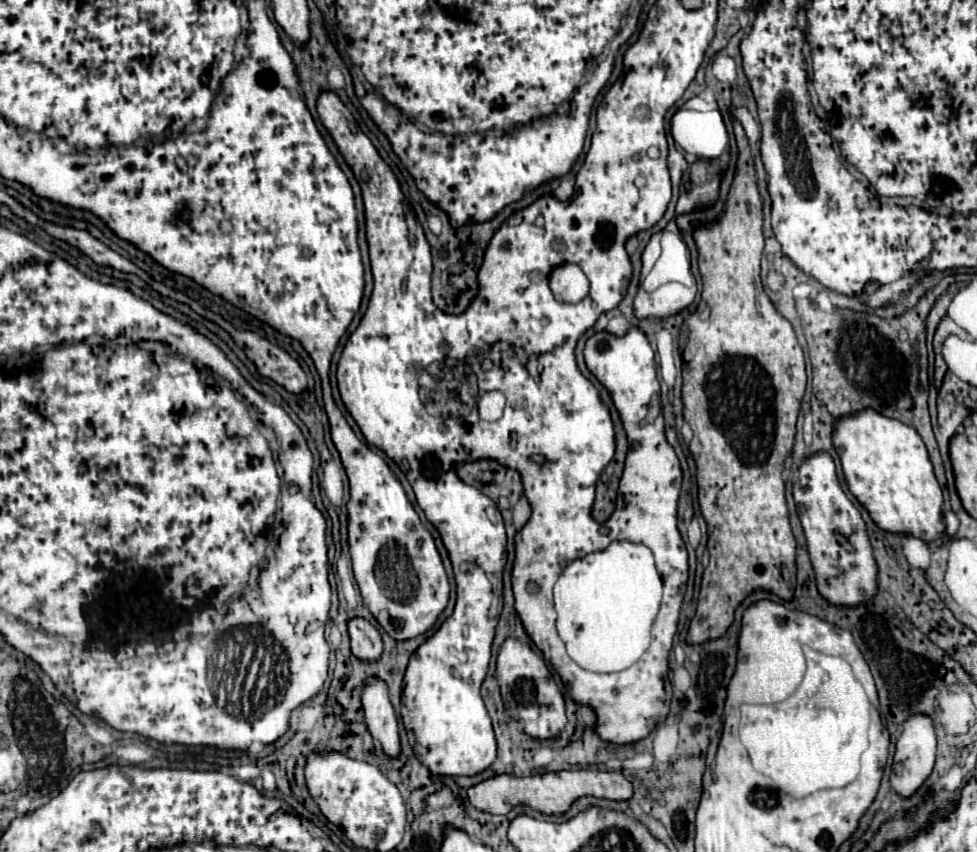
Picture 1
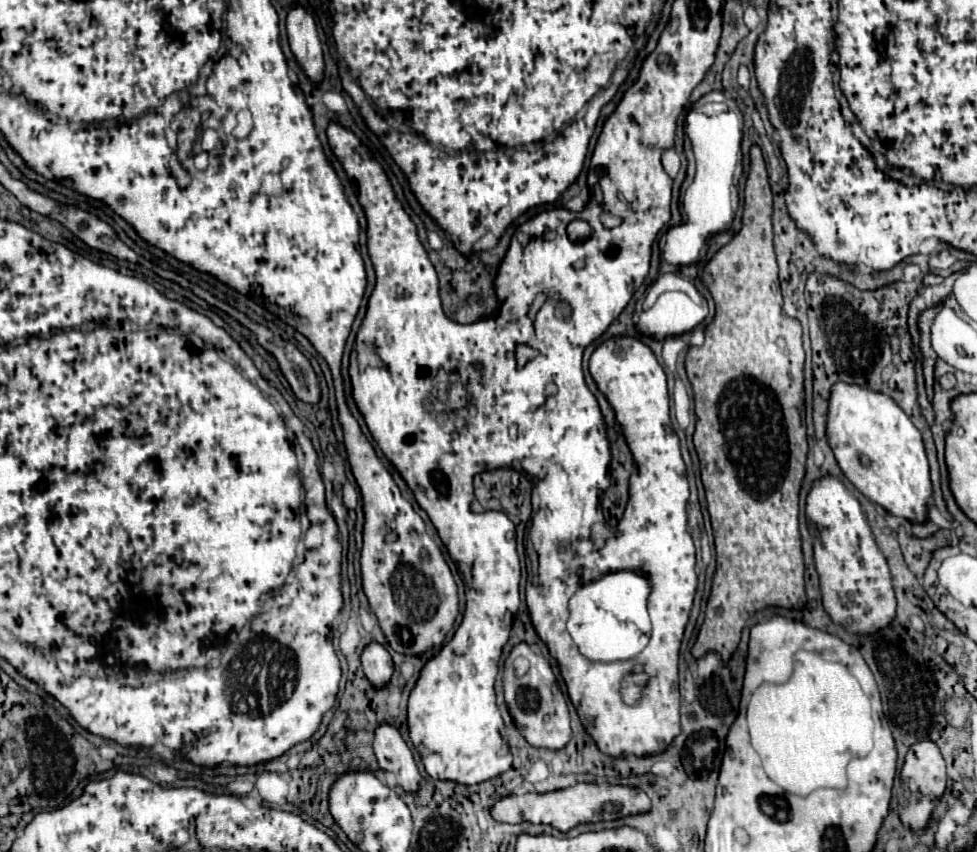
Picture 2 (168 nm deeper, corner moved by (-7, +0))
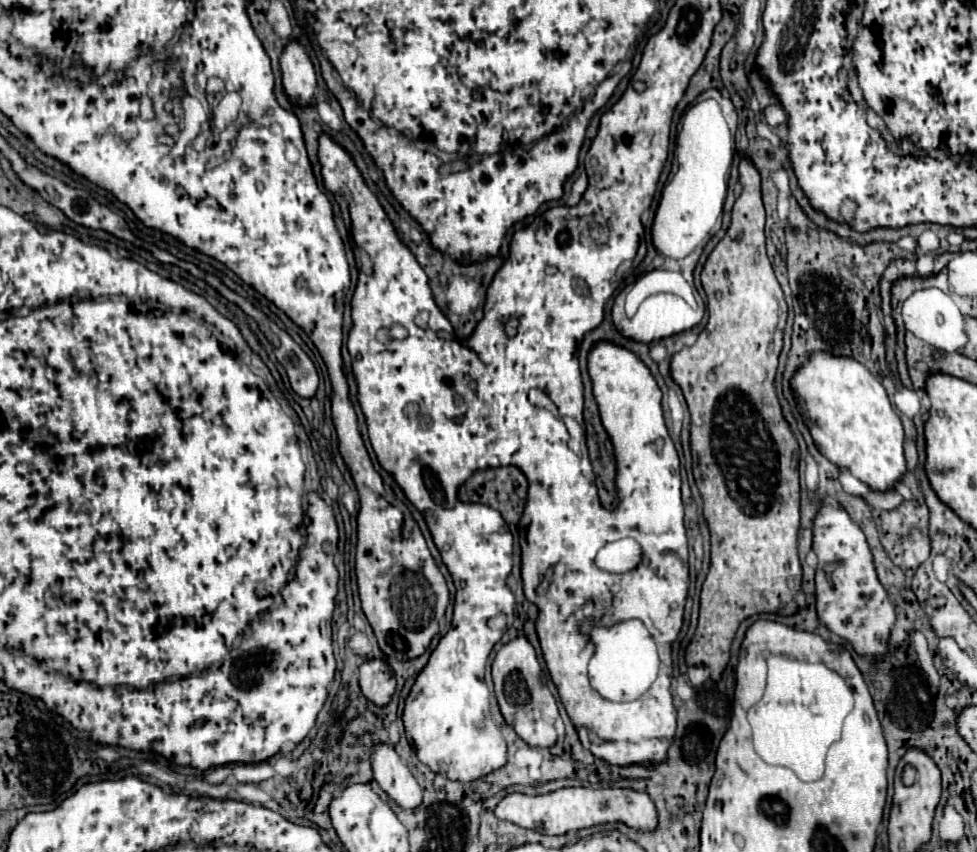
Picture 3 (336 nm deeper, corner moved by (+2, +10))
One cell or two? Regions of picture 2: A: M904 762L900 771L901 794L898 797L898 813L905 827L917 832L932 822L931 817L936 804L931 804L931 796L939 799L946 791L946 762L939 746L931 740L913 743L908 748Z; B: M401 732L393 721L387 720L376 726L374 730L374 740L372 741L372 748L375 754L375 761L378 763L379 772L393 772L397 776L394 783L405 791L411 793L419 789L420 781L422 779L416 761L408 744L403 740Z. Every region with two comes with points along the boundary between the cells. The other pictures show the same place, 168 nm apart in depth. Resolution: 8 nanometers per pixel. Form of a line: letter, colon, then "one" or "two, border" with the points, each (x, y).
A: one
B: one

